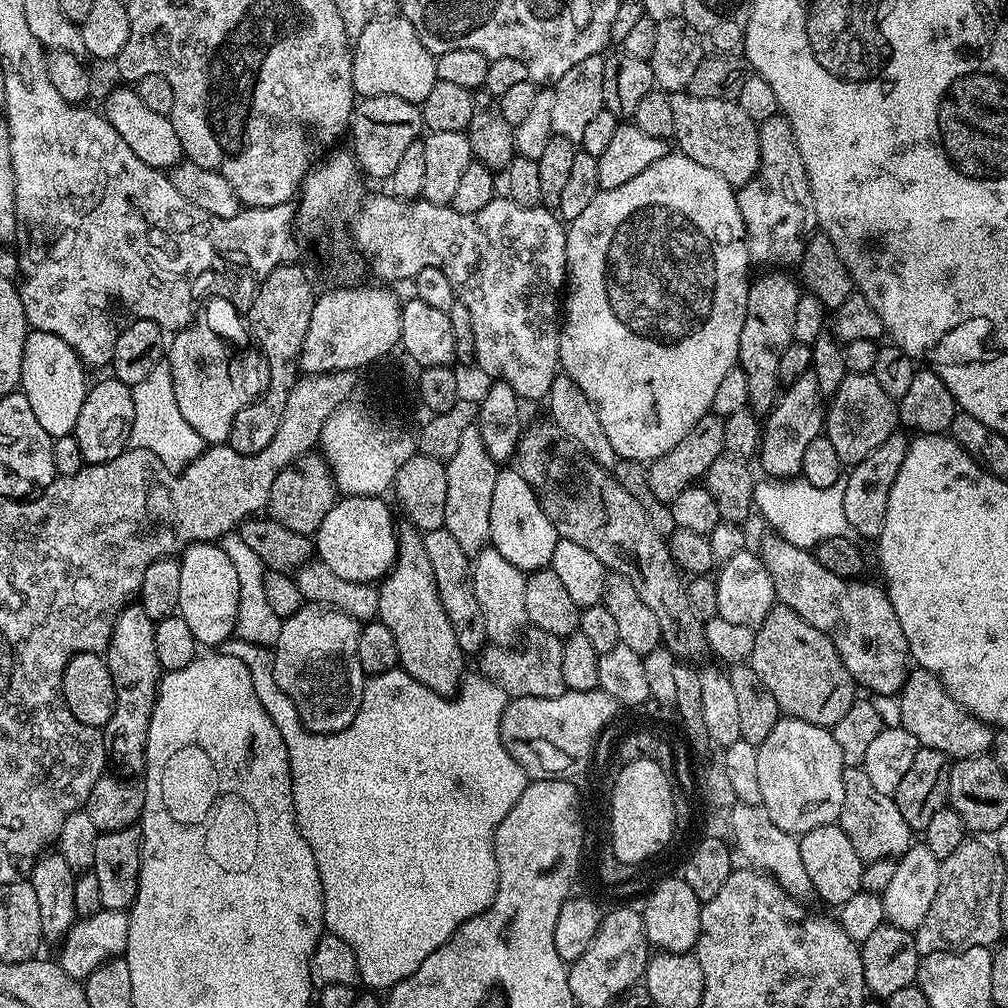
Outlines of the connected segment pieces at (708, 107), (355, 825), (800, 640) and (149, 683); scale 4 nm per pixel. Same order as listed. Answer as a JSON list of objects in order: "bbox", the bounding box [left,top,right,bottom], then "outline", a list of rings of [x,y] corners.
[{"bbox":[670,92,760,190],"outline":[[[673,92],[670,95],[670,110],[674,114],[674,144],[683,155],[688,156],[698,166],[706,166],[706,170],[714,170],[721,180],[739,190],[746,182],[754,178],[760,165],[758,150],[758,124],[740,108],[736,100],[719,100],[718,98],[698,98],[691,92]]]},{"bbox":[218,638,530,990],"outline":[[[239,638],[224,640],[218,646],[219,655],[233,656],[238,658],[238,662],[242,662],[246,666],[246,670],[250,670],[250,682],[254,682],[254,690],[258,694],[258,698],[262,702],[262,706],[282,734],[282,738],[286,742],[286,750],[288,751],[288,761],[290,762],[290,770],[292,771],[292,797],[294,798],[294,810],[296,811],[296,821],[300,827],[302,838],[306,838],[306,842],[310,846],[310,850],[314,850],[314,862],[318,862],[318,874],[322,878],[322,890],[324,891],[324,923],[327,931],[333,936],[342,938],[342,942],[346,942],[346,946],[350,946],[350,950],[354,950],[354,958],[358,958],[358,968],[360,970],[359,983],[365,984],[368,990],[387,990],[393,988],[398,982],[402,982],[406,978],[410,978],[410,974],[414,974],[414,970],[418,970],[418,966],[422,966],[422,962],[426,962],[426,958],[430,958],[430,954],[434,954],[434,950],[438,950],[438,946],[442,946],[447,942],[455,932],[460,929],[470,918],[481,916],[484,911],[494,902],[496,891],[498,890],[498,862],[494,858],[494,834],[498,830],[498,826],[502,822],[502,818],[506,818],[506,814],[510,814],[510,810],[514,810],[514,802],[518,802],[518,798],[522,798],[522,790],[526,790],[526,786],[530,783],[530,778],[522,770],[522,766],[518,766],[518,762],[514,762],[514,758],[510,758],[510,754],[506,750],[506,746],[502,746],[502,734],[500,727],[502,726],[502,714],[508,705],[509,696],[500,689],[499,684],[492,680],[487,680],[483,674],[469,675],[467,679],[460,685],[459,692],[455,696],[449,698],[436,692],[432,688],[428,688],[422,682],[405,672],[403,668],[397,666],[389,672],[383,672],[377,676],[371,677],[364,685],[364,693],[362,694],[362,706],[358,710],[358,714],[354,718],[354,722],[350,722],[350,726],[346,726],[344,730],[337,732],[312,732],[300,720],[298,710],[291,698],[282,690],[282,686],[278,686],[278,682],[272,677],[273,653],[267,647],[251,644]]]},{"bbox":[750,602,858,729],"outline":[[[779,602],[773,604],[766,622],[756,629],[750,663],[774,694],[781,713],[794,720],[831,729],[858,698],[858,685],[831,638]]]},{"bbox":[106,602,162,778],"outline":[[[138,602],[129,603],[121,610],[106,649],[108,669],[110,678],[114,678],[116,695],[114,714],[106,725],[106,752],[111,763],[112,760],[116,763],[115,771],[128,778],[143,773],[146,734],[160,687],[162,669],[154,646],[155,629],[156,625],[144,607]]]}]

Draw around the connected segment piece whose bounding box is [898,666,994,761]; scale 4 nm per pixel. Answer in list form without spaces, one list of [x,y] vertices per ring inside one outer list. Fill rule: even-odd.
[[[916,666],[909,671],[904,687],[898,693],[898,699],[900,727],[914,734],[920,747],[938,750],[953,761],[991,753],[993,729],[967,712],[928,668]]]

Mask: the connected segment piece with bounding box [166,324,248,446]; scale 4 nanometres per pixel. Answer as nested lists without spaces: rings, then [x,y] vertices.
[[[189,324],[187,328],[181,328],[179,332],[171,337],[170,343],[166,348],[166,362],[170,366],[170,374],[174,378],[174,398],[178,398],[178,410],[182,410],[182,418],[186,418],[186,422],[190,422],[190,426],[194,426],[194,430],[198,430],[198,434],[203,438],[205,445],[223,444],[230,434],[230,426],[234,426],[234,414],[238,414],[238,410],[242,410],[248,404],[246,396],[230,396],[230,386],[226,390],[216,390],[218,380],[222,378],[212,378],[212,346],[218,346],[216,334],[212,336],[210,330],[204,328],[196,328]]]

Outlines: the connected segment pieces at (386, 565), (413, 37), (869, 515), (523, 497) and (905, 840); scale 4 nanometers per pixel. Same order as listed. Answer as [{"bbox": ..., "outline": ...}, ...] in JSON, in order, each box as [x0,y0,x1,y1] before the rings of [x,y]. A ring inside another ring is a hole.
[{"bbox":[314,495,398,584],"outline":[[[341,495],[314,534],[314,552],[319,563],[338,574],[338,578],[371,584],[383,580],[392,569],[397,539],[398,524],[392,521],[392,512],[384,498]]]},{"bbox":[352,14,436,102],"outline":[[[389,14],[370,22],[355,37],[352,49],[352,81],[357,97],[397,96],[422,102],[436,85],[436,57],[422,46],[422,38],[403,15]]]},{"bbox":[842,430,909,541],"outline":[[[897,430],[874,450],[862,462],[851,465],[849,474],[844,480],[844,497],[842,510],[846,510],[846,522],[849,529],[857,537],[865,536],[866,539],[875,541],[882,534],[882,526],[886,526],[886,504],[890,502],[890,486],[894,486],[894,478],[898,478],[898,470],[902,470],[902,458],[906,458],[909,437],[904,437],[903,431]]]},{"bbox":[490,467,562,572],"outline":[[[515,467],[505,468],[508,468],[505,472],[503,469],[496,473],[494,498],[490,502],[490,544],[498,550],[498,554],[502,554],[502,558],[514,562],[520,572],[537,572],[538,569],[551,565],[554,546],[558,546],[562,537],[554,522],[550,522],[550,518],[544,513],[540,497],[532,489],[530,482],[526,482],[526,478],[522,478]]]},{"bbox":[839,767,914,862],"outline":[[[863,767],[845,768],[842,774],[842,814],[839,818],[840,829],[850,838],[850,846],[865,862],[874,860],[891,860],[904,855],[906,849],[914,843],[914,830],[902,818],[902,810],[898,810],[895,799],[880,793],[870,778],[866,778]]]}]

